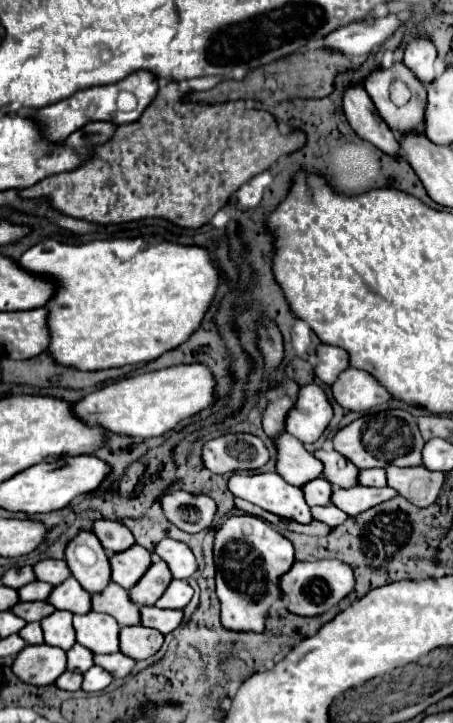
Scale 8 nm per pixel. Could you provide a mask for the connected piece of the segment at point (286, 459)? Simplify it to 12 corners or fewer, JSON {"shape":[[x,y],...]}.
{"shape":[[290,433],[272,439],[276,473],[294,487],[322,477],[322,463]]}

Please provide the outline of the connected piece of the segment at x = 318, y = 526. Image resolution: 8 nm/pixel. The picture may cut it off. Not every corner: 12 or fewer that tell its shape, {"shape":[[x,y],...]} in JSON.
{"shape":[[288,521],[288,529],[304,535],[324,537],[330,527],[318,521],[300,525]]}

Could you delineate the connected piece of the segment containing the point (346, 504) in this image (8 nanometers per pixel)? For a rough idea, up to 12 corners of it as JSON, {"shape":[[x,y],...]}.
{"shape":[[334,487],[332,505],[358,515],[392,499],[396,491]]}

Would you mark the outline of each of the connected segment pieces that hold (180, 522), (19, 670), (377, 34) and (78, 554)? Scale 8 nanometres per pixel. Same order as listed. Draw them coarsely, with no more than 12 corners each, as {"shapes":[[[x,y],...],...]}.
{"shapes":[[[172,491],[160,497],[164,517],[186,533],[210,527],[208,495]],[[26,645],[12,673],[28,685],[52,685],[66,671],[66,651]],[[398,15],[374,25],[350,23],[324,37],[322,47],[368,55],[398,29]],[[80,531],[64,549],[70,573],[88,593],[110,583],[108,555]]]}

